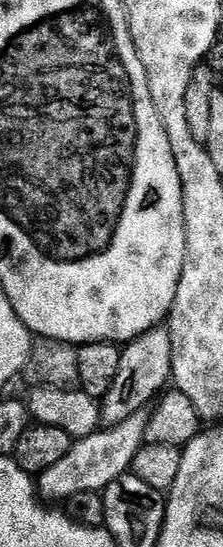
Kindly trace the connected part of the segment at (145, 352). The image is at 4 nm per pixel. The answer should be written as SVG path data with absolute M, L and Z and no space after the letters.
M169 327L153 328L130 341L122 348L120 370L116 374L116 382L112 382L112 390L108 390L108 394L101 397L101 423L113 426L124 422L124 418L132 418L132 414L149 409L167 391L173 371L172 338Z

